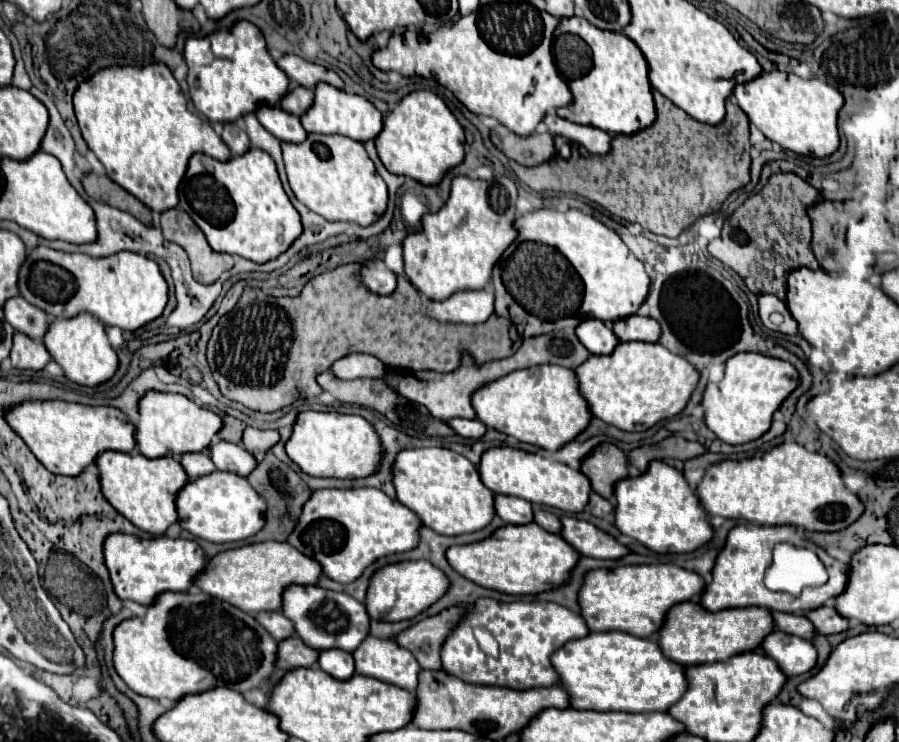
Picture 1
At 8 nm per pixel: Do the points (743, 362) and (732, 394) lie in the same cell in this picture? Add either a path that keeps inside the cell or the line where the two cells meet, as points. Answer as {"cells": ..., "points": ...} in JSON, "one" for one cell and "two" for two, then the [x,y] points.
{"cells":"one","points":[[736,391]]}

